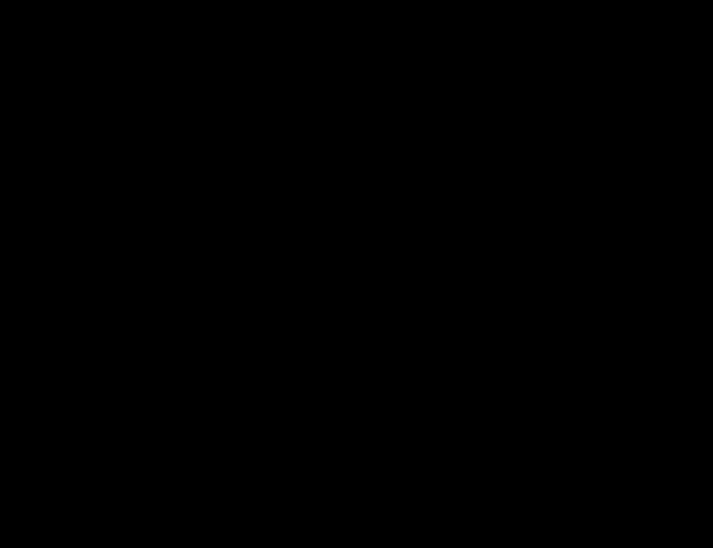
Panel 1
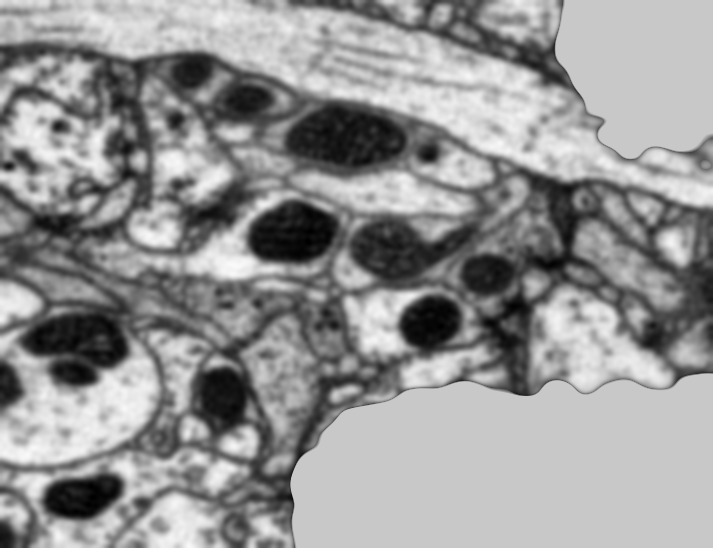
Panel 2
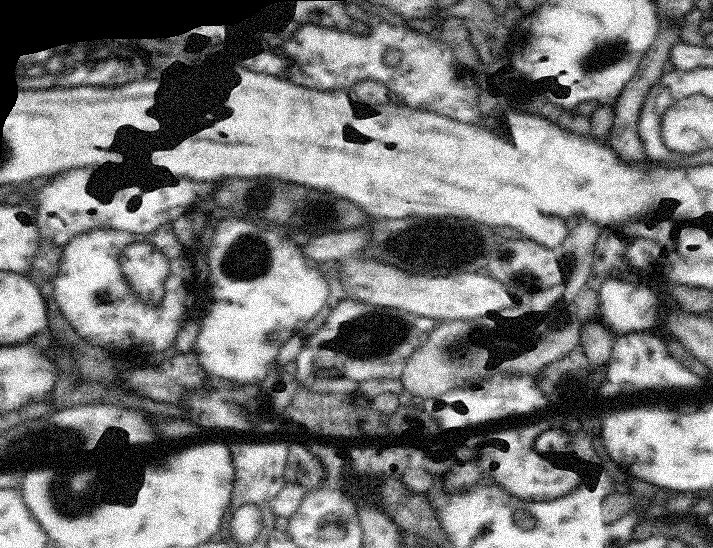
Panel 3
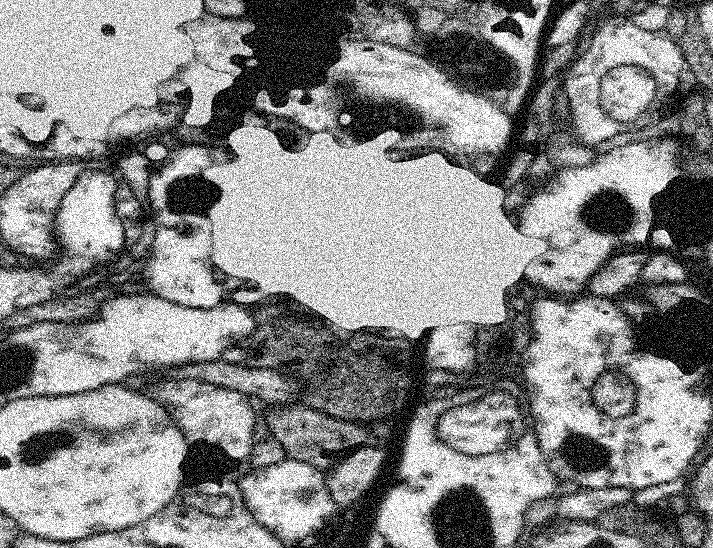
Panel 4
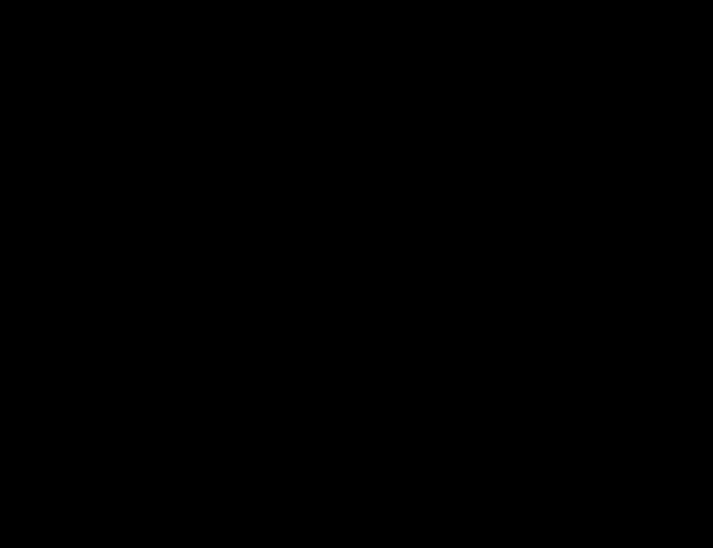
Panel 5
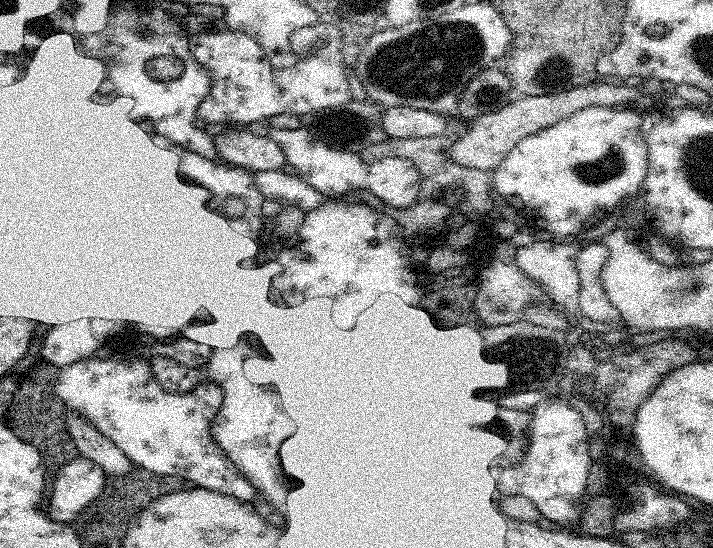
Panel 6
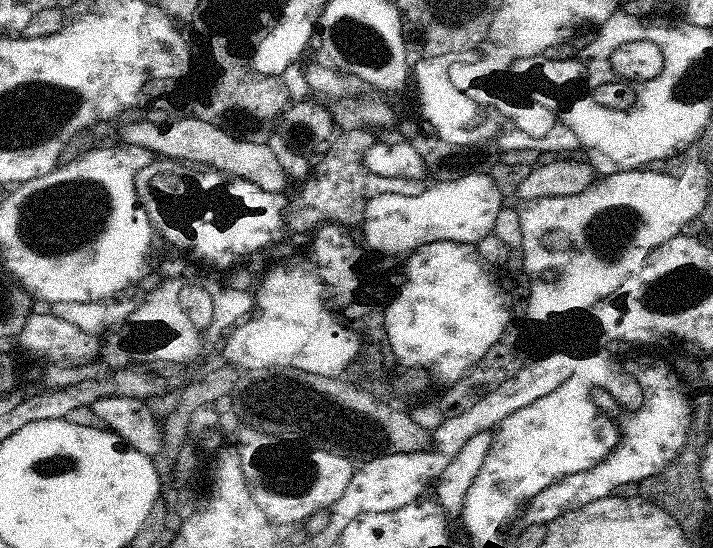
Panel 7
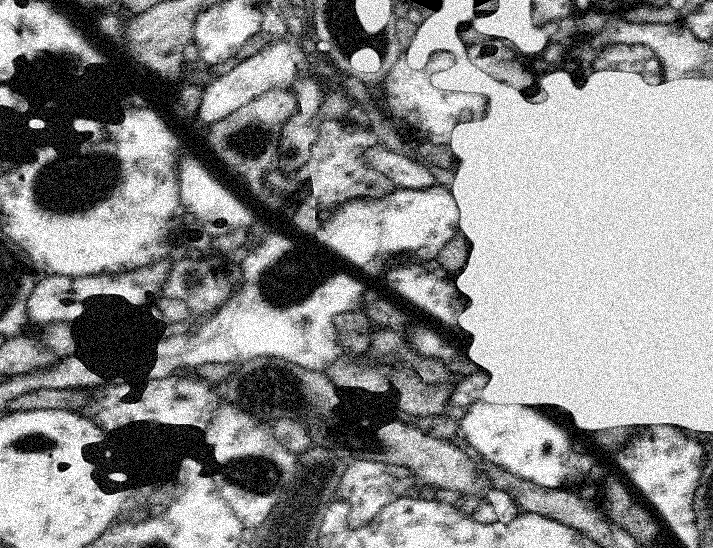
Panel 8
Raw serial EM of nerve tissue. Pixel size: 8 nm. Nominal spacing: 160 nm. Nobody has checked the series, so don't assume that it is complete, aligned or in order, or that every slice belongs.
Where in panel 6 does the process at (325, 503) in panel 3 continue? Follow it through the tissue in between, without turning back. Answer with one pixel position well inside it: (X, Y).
(552, 475)

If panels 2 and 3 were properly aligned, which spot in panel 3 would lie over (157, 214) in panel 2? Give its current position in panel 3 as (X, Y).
(233, 340)

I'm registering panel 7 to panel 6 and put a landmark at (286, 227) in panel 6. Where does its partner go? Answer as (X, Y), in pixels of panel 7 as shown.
(504, 263)

